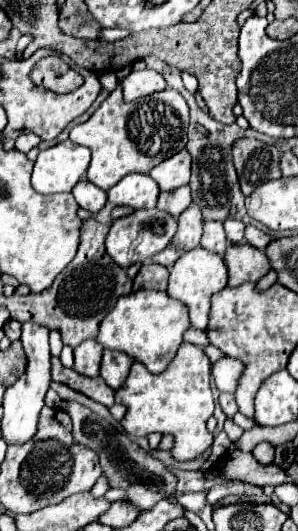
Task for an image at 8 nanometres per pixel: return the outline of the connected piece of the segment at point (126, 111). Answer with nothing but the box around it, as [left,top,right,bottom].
[70,89,188,191]

